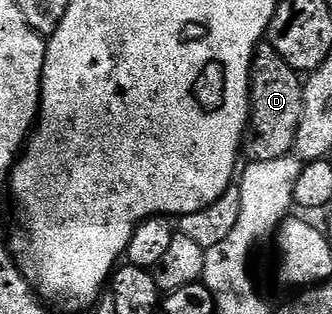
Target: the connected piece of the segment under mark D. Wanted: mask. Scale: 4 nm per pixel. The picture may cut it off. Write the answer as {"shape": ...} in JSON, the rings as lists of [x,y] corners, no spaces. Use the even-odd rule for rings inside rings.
{"shape":[[[264,42],[255,49],[255,60],[251,63],[251,116],[241,149],[248,161],[273,162],[273,158],[292,155],[297,126],[301,126],[303,86],[300,73],[277,54],[271,43]]]}

